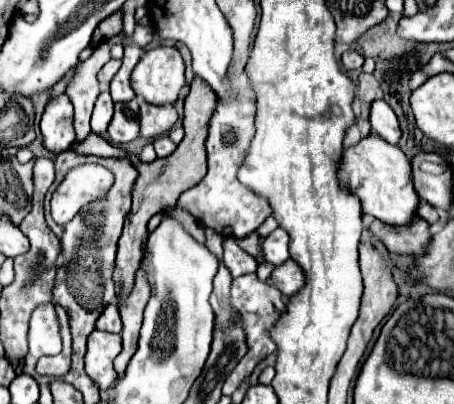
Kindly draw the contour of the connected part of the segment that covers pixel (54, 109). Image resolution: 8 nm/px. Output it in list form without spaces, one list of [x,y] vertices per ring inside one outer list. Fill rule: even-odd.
[[[65,94],[47,104],[41,118],[41,134],[43,146],[53,154],[69,150],[69,146],[75,142],[73,106]]]

